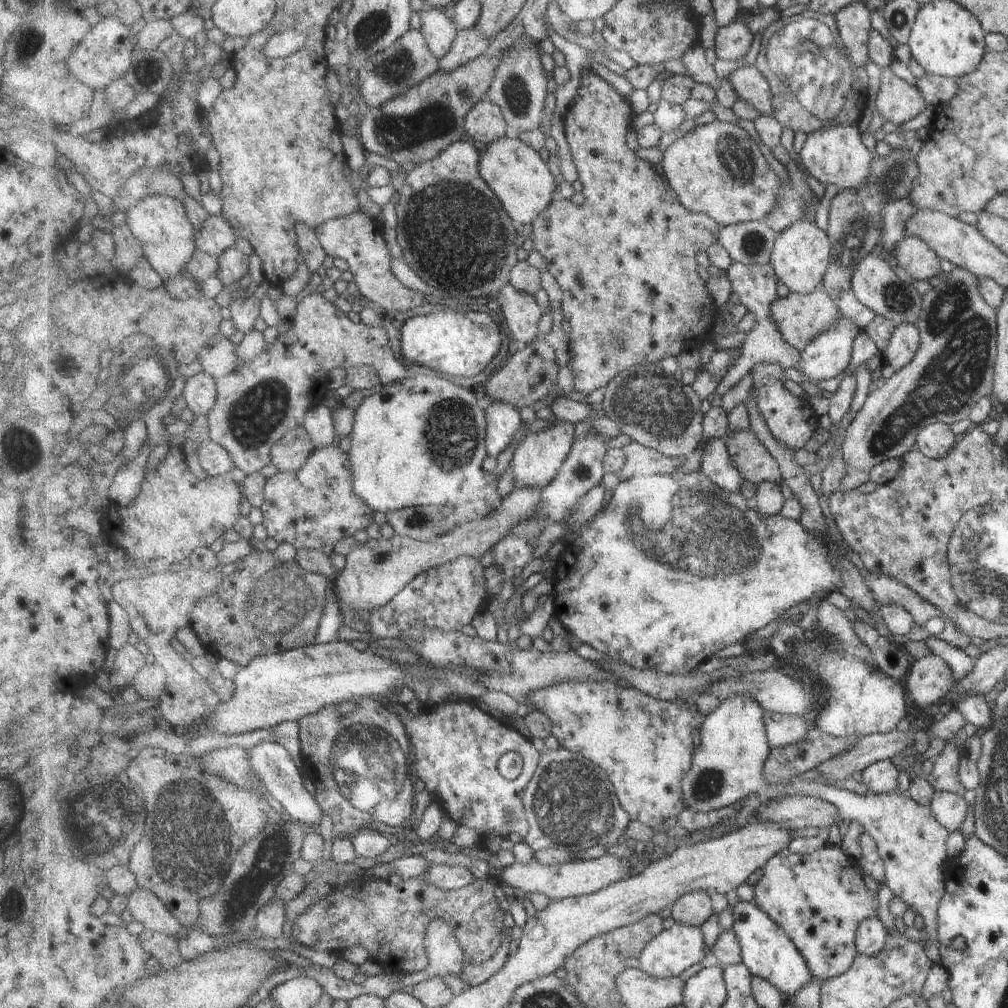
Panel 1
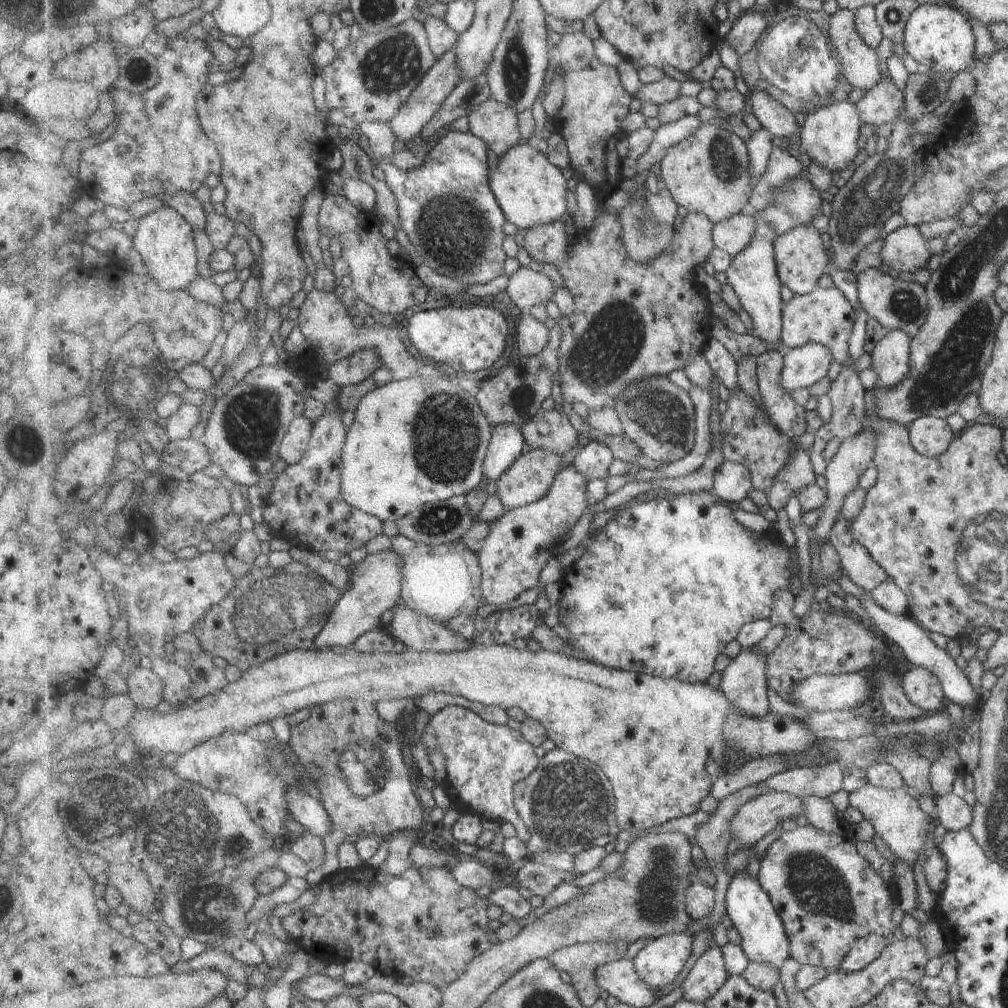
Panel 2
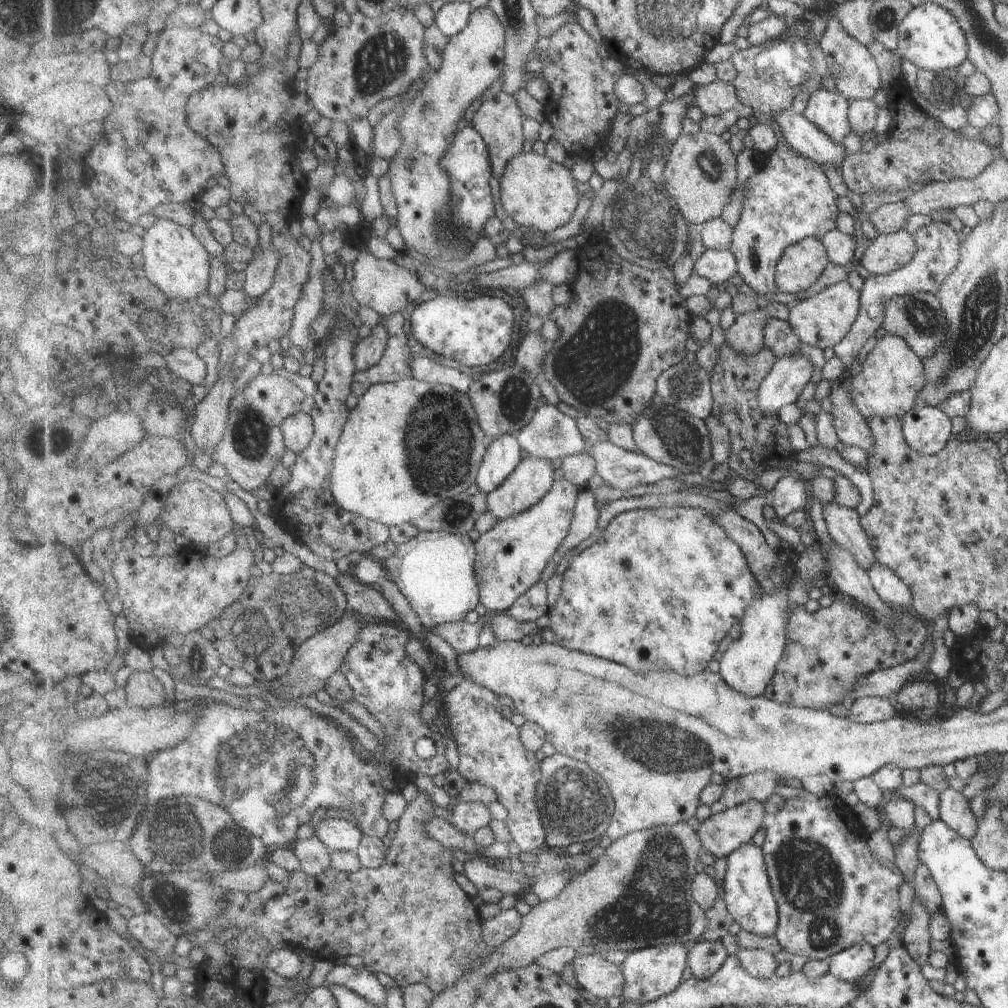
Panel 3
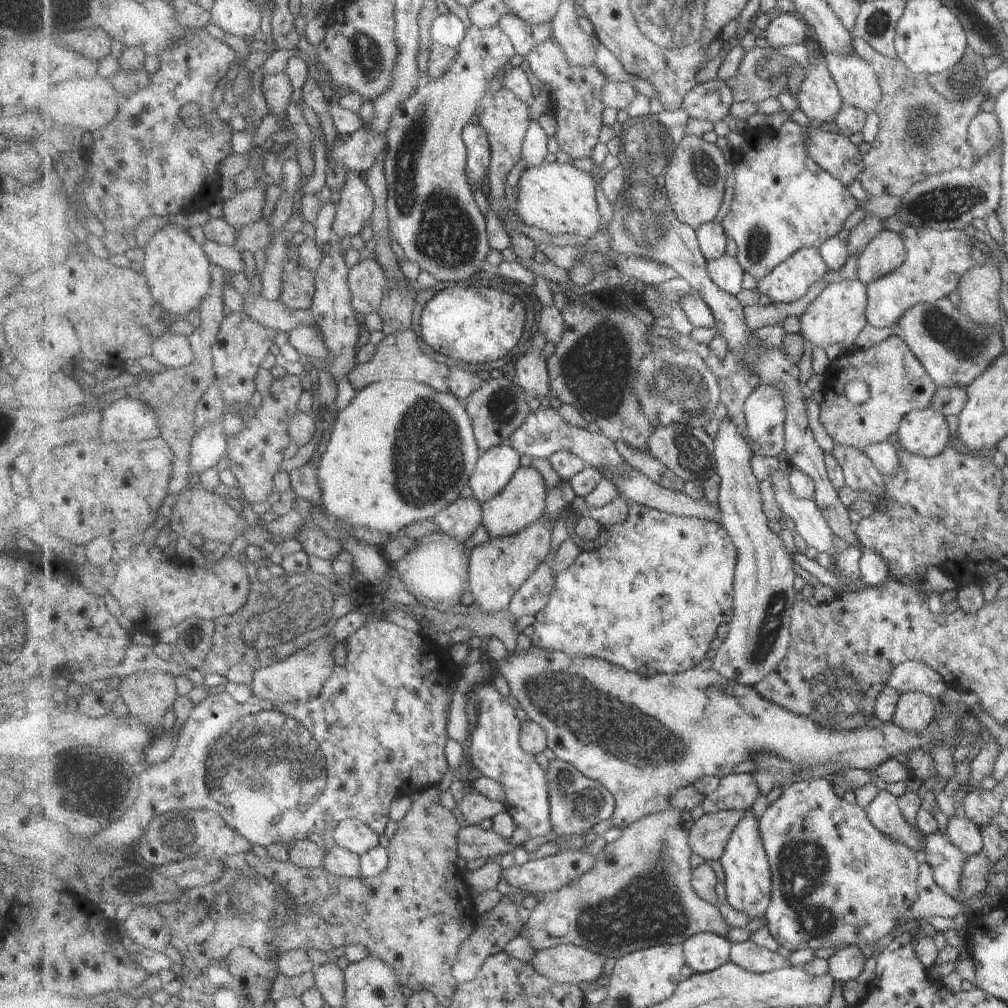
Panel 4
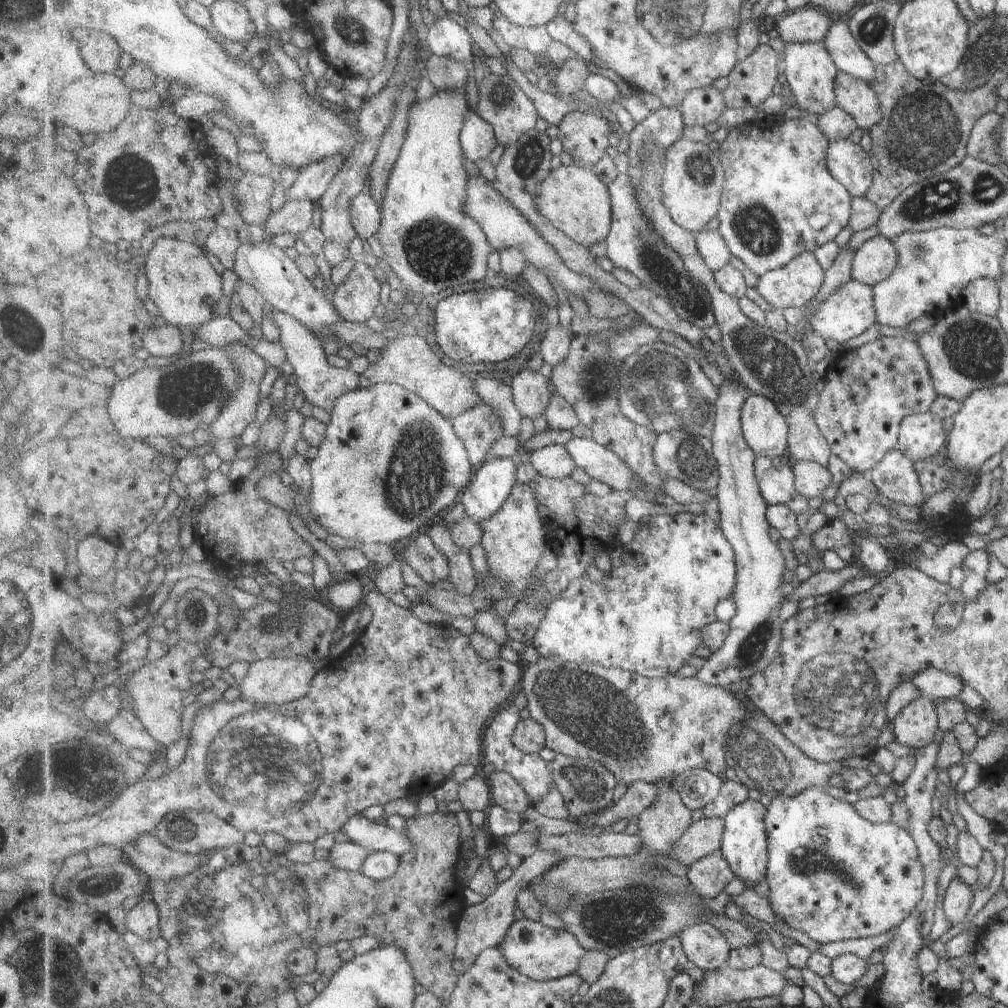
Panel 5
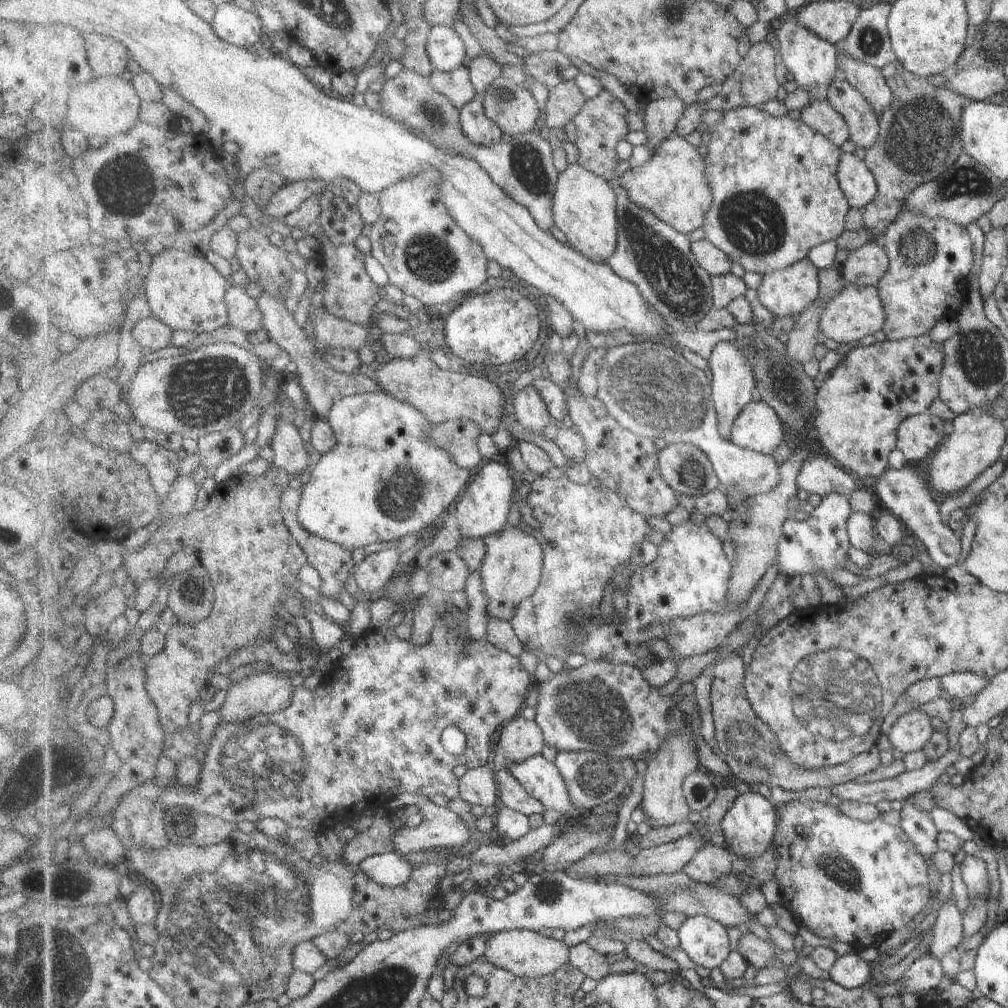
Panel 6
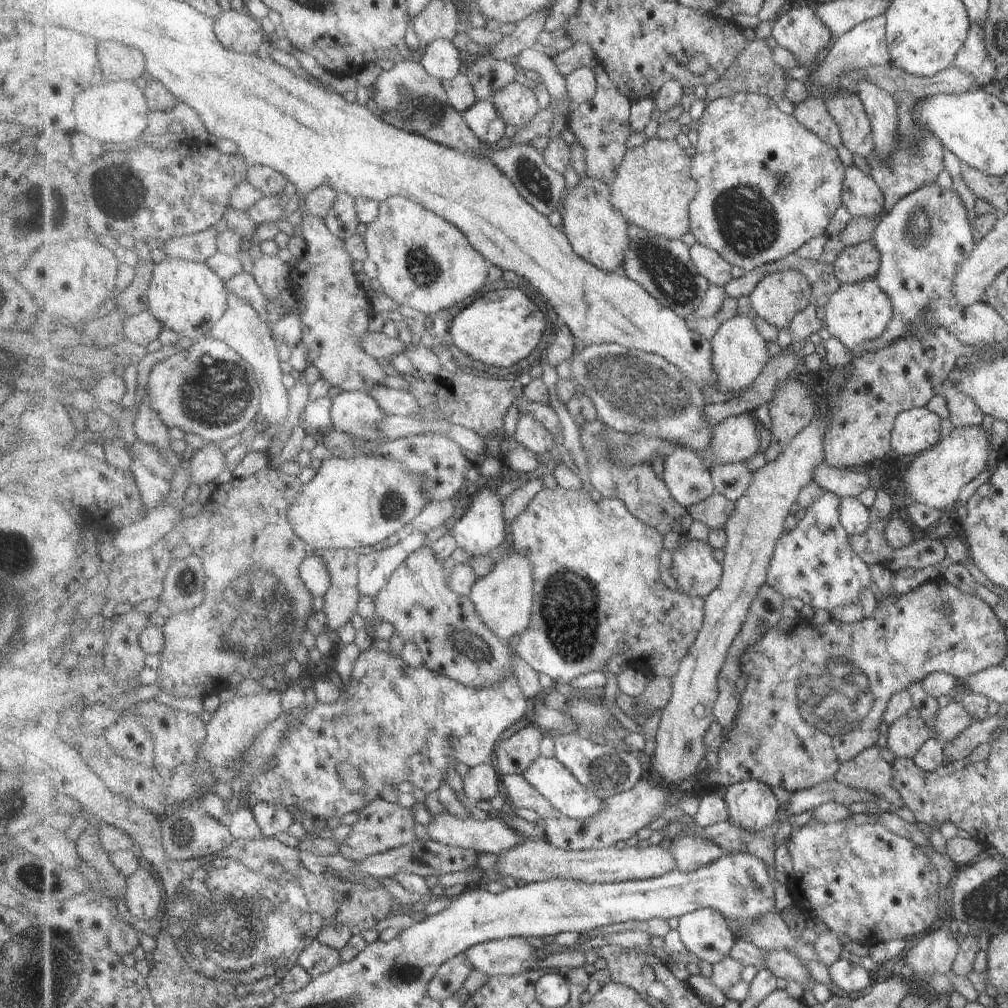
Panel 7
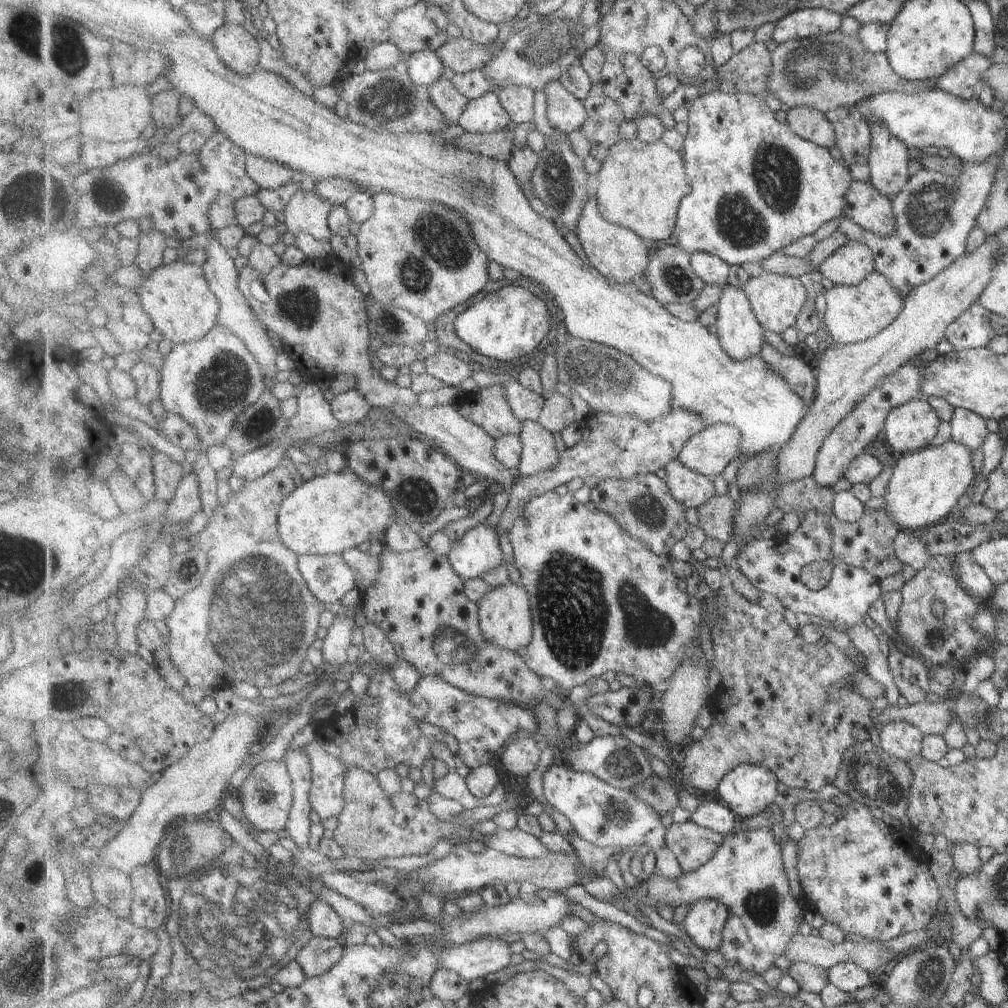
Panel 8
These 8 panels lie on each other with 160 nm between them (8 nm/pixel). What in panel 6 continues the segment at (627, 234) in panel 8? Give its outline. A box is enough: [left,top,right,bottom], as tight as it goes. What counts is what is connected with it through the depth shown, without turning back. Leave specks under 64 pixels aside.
[553,162,620,262]

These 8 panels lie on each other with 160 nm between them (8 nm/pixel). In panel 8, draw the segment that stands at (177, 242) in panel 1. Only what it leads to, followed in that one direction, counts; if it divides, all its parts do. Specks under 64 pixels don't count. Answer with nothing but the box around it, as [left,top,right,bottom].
[139,258,220,344]

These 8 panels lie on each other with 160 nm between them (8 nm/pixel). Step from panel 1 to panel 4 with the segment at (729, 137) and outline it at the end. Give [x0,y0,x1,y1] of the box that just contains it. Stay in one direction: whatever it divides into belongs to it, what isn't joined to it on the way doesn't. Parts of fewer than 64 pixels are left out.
[666,134,731,231]

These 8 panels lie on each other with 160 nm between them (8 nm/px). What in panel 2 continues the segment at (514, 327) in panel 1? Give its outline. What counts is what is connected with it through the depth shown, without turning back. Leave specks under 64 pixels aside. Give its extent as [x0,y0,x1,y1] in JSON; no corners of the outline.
[516,311,549,358]

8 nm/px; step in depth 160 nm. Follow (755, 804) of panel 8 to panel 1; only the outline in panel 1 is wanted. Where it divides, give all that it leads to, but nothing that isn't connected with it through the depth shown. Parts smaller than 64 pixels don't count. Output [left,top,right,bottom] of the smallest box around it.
[732,900,815,1001]

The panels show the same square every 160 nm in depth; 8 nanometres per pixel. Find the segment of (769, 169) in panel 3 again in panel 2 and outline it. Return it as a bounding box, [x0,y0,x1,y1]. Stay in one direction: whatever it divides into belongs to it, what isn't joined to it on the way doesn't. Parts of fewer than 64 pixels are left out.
[725,180,821,345]

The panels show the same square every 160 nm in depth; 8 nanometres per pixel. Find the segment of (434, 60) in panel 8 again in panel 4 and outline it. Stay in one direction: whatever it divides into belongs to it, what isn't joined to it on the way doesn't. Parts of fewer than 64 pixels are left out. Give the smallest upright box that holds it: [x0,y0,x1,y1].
[430,13,467,52]

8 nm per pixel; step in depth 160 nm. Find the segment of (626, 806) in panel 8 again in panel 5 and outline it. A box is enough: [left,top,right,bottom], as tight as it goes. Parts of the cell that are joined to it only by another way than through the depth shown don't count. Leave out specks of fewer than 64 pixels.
[483,703,552,804]

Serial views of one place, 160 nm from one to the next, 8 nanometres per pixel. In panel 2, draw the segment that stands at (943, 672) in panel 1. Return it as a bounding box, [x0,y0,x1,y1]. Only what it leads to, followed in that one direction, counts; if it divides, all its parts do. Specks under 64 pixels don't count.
[899,668,945,715]

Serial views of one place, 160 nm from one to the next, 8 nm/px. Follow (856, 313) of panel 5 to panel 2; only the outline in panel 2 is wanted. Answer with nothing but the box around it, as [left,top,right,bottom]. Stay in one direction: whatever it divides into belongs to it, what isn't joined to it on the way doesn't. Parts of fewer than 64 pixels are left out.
[782,287,853,365]

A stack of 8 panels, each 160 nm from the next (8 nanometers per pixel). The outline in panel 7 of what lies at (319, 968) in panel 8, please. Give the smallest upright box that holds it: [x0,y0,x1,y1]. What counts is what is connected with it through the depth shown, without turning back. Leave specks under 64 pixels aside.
[298,938,340,978]

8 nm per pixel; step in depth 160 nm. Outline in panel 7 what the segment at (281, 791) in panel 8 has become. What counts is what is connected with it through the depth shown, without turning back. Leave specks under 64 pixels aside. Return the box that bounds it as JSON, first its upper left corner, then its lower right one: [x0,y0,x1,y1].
[251,802,296,837]

